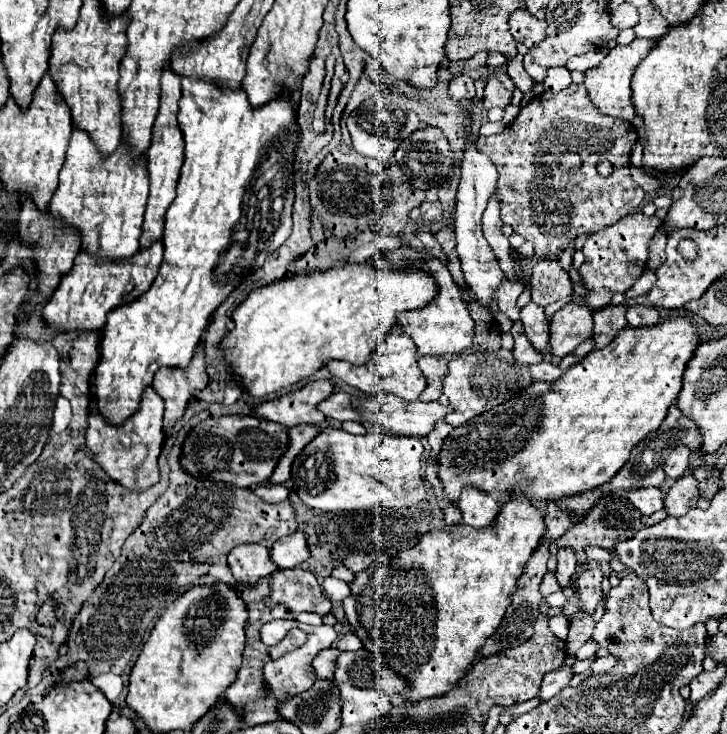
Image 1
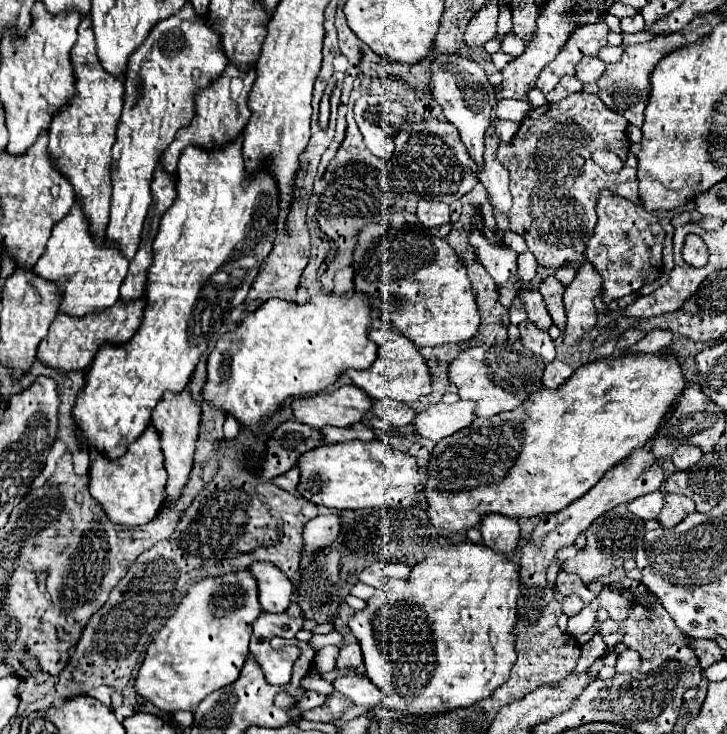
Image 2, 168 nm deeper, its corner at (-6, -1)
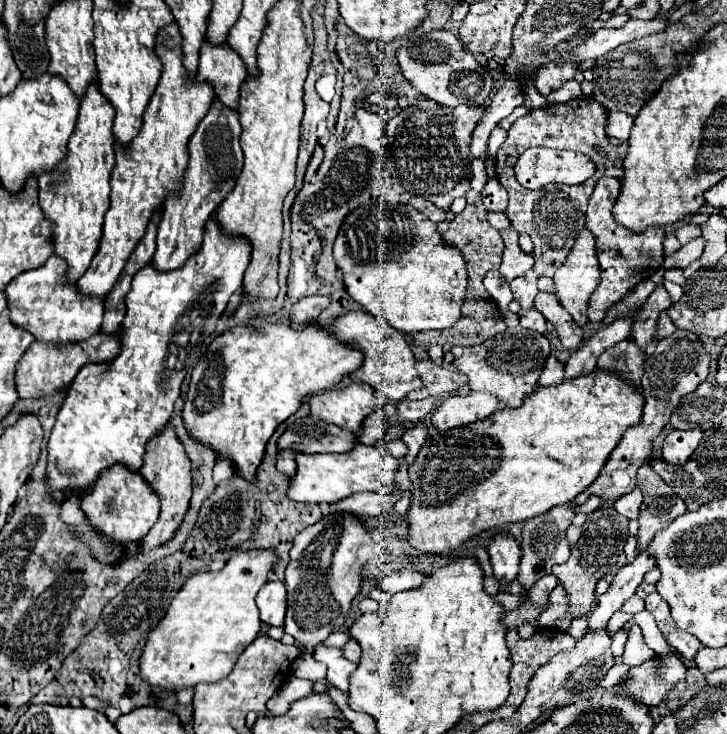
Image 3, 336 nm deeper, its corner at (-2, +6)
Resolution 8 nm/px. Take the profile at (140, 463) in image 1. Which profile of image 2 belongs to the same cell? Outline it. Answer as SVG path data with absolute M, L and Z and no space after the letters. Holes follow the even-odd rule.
M152 425L136 439L136 443L128 447L126 455L118 459L108 459L104 453L92 453L90 493L114 523L136 527L154 519L156 511L162 507L166 499L164 489L166 489L164 455L160 447L160 435Z

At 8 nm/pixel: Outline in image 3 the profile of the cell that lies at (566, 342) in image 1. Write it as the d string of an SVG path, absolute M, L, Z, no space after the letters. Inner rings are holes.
M584 228L578 234L566 262L556 270L554 282L556 282L558 302L568 310L568 314L572 316L572 320L578 326L586 326L590 322L588 320L588 300L590 300L592 292L596 290L596 284L600 282L600 266L598 266L598 258L596 258L596 240L588 228Z

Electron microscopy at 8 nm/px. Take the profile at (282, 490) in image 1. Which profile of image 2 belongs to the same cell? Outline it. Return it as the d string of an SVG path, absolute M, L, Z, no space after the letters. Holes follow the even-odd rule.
M292 467L288 473L278 475L278 477L274 479L274 485L280 487L280 489L284 489L284 491L294 493L294 491L296 491L296 485L298 485L298 477L300 477L300 471L298 471L296 467Z

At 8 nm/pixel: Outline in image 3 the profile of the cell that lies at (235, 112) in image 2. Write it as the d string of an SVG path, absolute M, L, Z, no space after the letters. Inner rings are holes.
M214 100L206 118L198 124L194 136L190 138L190 162L186 168L186 176L182 182L182 190L168 196L162 220L158 224L156 236L156 254L154 254L154 268L158 272L168 272L182 268L184 262L196 254L202 246L204 226L210 220L212 212L226 200L226 196L234 190L236 178L242 170L242 148L240 148L240 122L238 112L222 108Z

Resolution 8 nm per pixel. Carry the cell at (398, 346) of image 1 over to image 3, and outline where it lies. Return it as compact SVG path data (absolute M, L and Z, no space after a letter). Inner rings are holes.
M366 310L358 312L346 312L338 316L332 324L332 330L338 340L342 340L348 348L360 350L364 354L364 364L352 374L358 382L368 382L376 390L380 390L390 402L400 402L406 398L410 390L420 390L422 382L416 372L416 360L410 352L410 346L406 344L406 338L392 328L384 318L374 316Z

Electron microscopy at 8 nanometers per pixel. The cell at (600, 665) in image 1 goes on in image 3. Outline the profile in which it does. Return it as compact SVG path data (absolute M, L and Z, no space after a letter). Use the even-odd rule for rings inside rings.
M632 624L630 628L630 638L626 642L626 648L624 648L624 662L628 666L640 666L648 660L654 660L656 658L656 652L650 650L640 634L640 628L636 624Z

